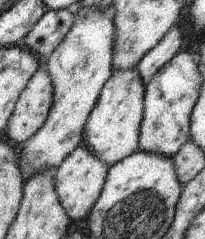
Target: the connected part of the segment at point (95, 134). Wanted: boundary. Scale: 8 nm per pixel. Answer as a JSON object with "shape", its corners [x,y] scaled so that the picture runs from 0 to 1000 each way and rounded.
{"shape":[[[668,285],[556,293],[424,494],[390,611],[424,619],[532,699],[673,632],[707,364]]]}

